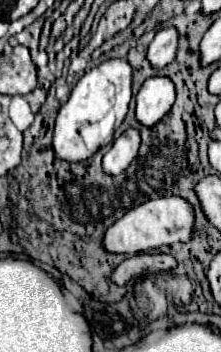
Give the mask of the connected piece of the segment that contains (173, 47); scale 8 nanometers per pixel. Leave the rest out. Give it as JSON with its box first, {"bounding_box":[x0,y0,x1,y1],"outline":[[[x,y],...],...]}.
{"bounding_box":[148,27,178,67],"outline":[[[164,27],[156,33],[154,41],[148,47],[148,61],[152,67],[166,67],[170,61],[174,61],[178,51],[178,31],[176,27]]]}

